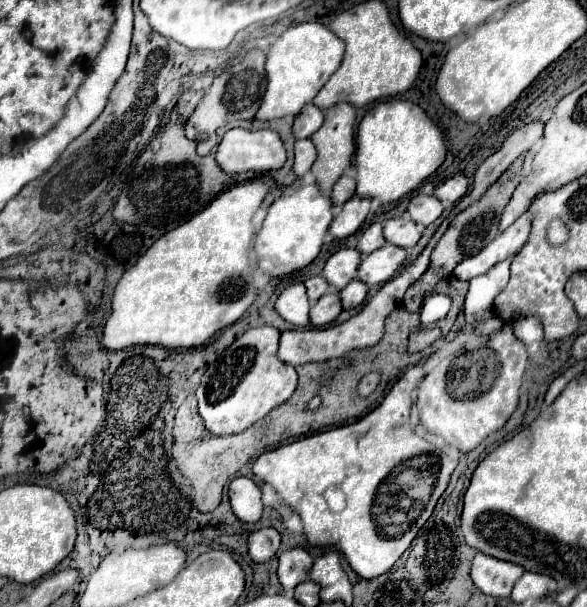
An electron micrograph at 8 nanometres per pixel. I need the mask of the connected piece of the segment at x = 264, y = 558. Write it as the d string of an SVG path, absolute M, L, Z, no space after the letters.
M262 528L248 536L248 554L254 562L270 562L280 548L280 534L274 528Z

